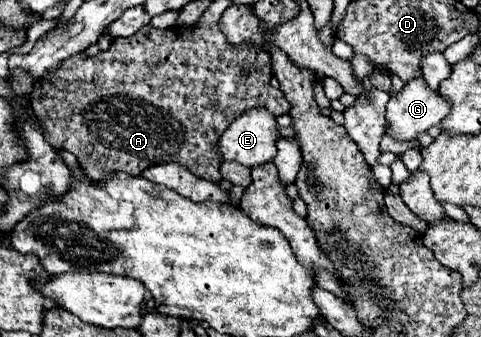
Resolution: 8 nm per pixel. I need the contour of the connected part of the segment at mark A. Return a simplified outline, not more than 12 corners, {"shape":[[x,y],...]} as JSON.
{"shape":[[219,24],[71,56],[31,92],[93,180],[177,162],[289,112],[271,56]]}

